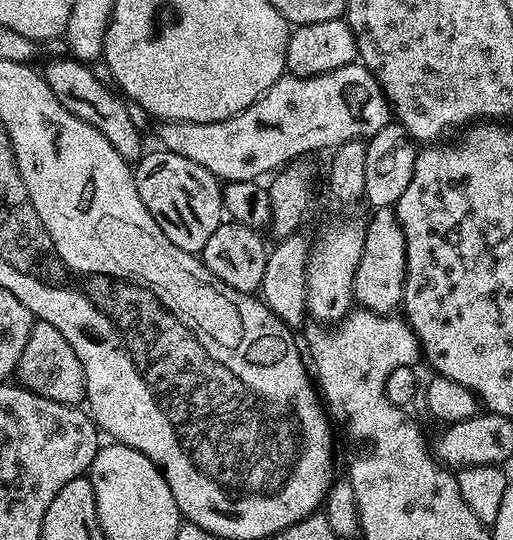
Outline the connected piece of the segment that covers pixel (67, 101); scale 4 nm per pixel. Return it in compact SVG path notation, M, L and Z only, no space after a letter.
M71 57L63 58L52 59L45 67L42 67L43 77L50 85L54 97L58 97L61 105L70 109L74 117L86 121L86 125L94 125L94 129L98 129L98 133L102 133L102 137L106 137L106 141L114 145L118 157L129 161L139 160L140 156L145 154L146 146L144 147L144 139L140 136L139 129L136 128L136 119L132 116L133 108L111 86L108 88L100 80L91 71L93 68L89 64Z

